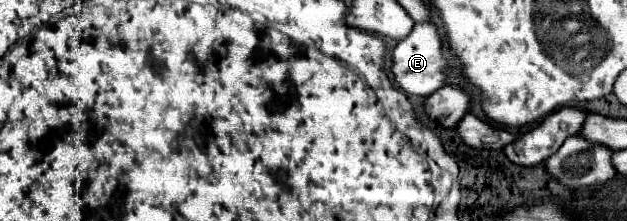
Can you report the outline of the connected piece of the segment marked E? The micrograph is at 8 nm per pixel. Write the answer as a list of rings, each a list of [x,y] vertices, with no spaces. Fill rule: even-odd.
[[[417,23],[413,27],[413,31],[395,45],[391,61],[393,61],[391,73],[393,73],[399,89],[403,89],[409,95],[427,97],[429,93],[433,93],[445,85],[447,63],[445,63],[445,57],[441,53],[439,33],[437,33],[435,25],[431,25],[431,23]]]

